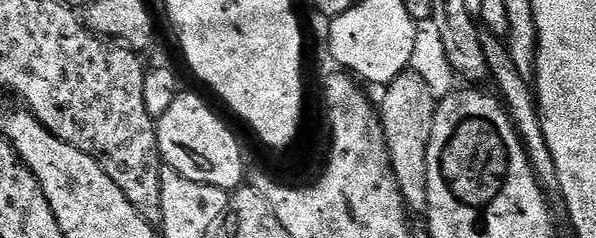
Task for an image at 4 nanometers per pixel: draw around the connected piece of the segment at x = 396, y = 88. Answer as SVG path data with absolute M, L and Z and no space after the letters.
M412 71L398 76L391 84L385 86L380 101L382 129L386 133L386 151L390 158L390 166L394 172L396 183L402 192L402 200L407 210L425 214L428 203L428 143L432 139L432 123L436 99L432 91L428 91L428 83L420 79Z

